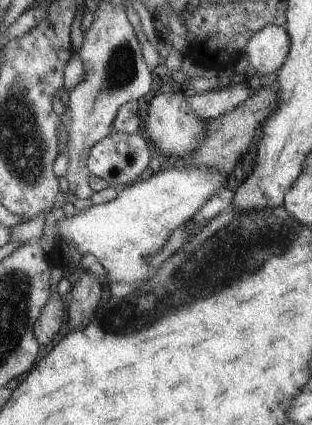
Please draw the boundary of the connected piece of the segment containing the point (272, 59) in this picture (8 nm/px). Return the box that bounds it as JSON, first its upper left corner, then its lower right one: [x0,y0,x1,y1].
[245,24,290,76]

